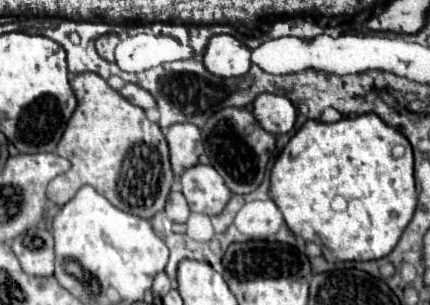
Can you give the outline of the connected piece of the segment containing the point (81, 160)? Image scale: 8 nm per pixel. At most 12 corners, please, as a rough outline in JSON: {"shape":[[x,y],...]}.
{"shape":[[77,75],[57,145],[65,205],[91,185],[151,219],[175,181],[149,91]]}

